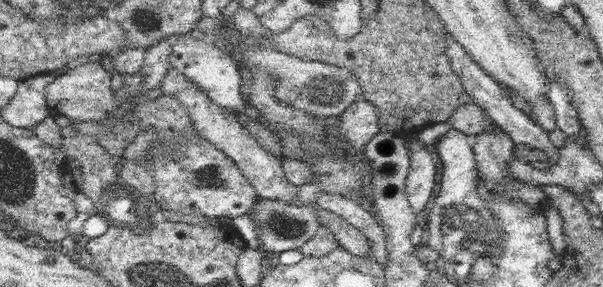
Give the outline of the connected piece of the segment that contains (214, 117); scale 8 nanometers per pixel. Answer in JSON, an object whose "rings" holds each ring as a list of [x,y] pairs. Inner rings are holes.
{"rings":[[[172,66],[168,69],[167,76],[162,80],[160,86],[163,95],[172,96],[183,104],[201,138],[220,149],[240,167],[244,177],[256,189],[256,195],[261,199],[276,199],[288,204],[306,205],[295,203],[299,187],[286,179],[282,158],[276,153],[269,153],[258,144],[258,141],[250,135],[250,131],[242,125],[241,115],[216,104],[206,92],[203,92],[197,84],[187,78],[186,74]]]}

